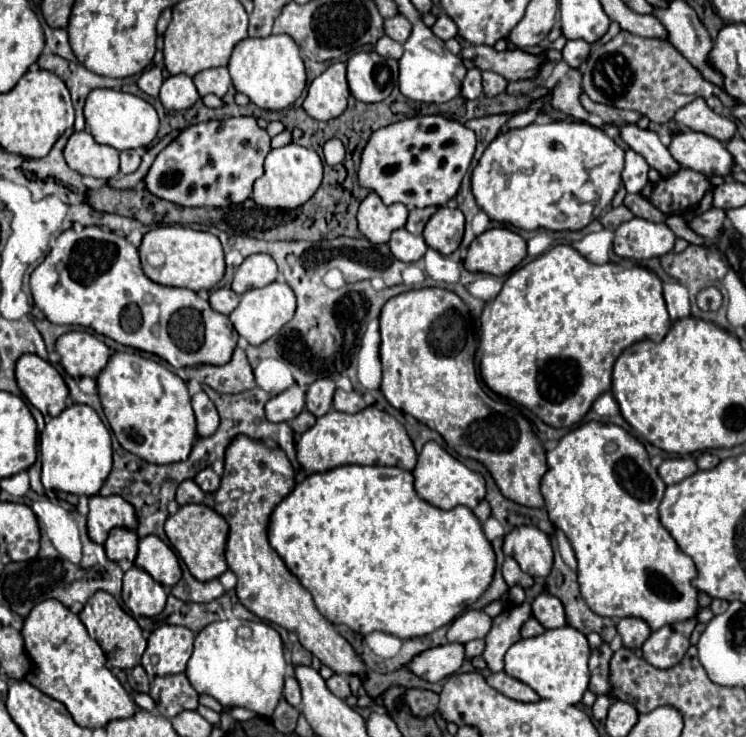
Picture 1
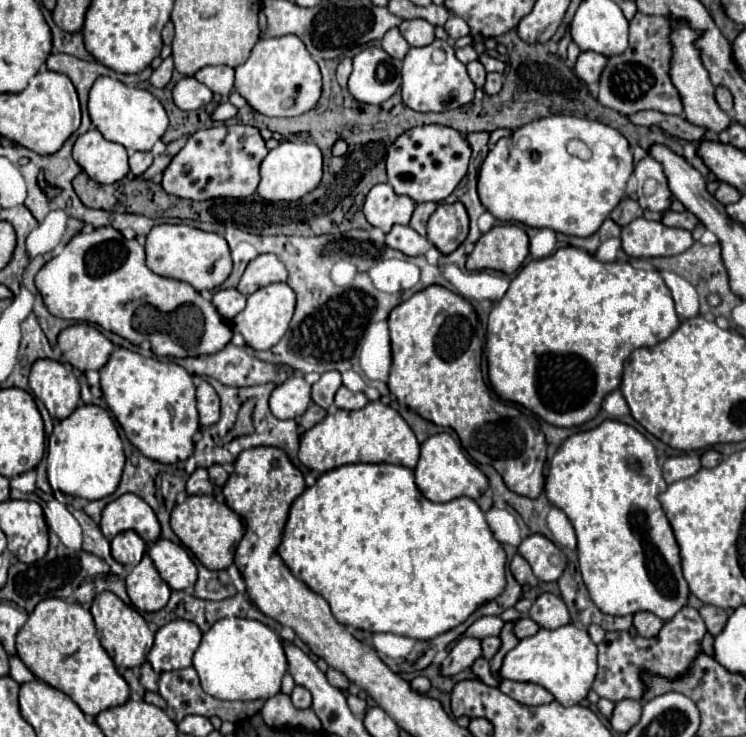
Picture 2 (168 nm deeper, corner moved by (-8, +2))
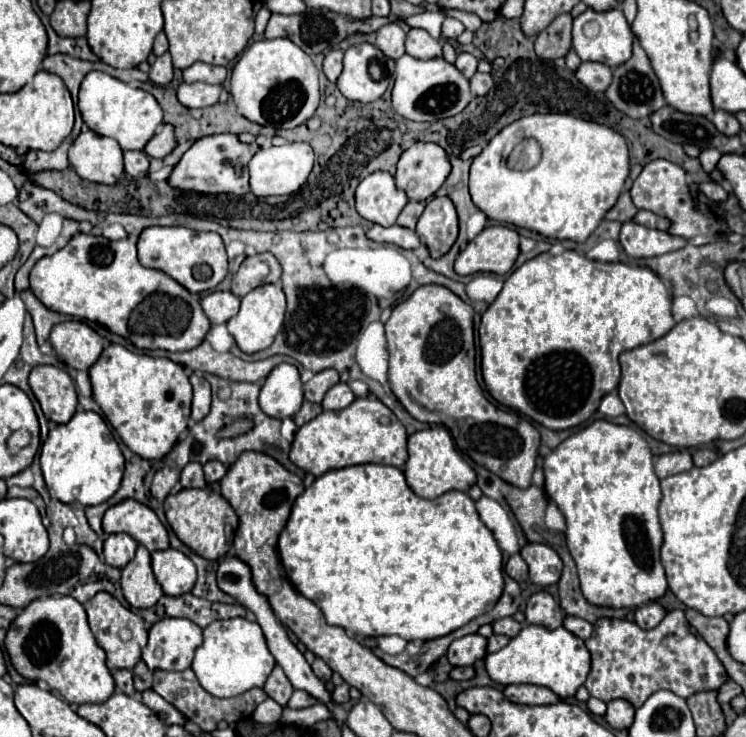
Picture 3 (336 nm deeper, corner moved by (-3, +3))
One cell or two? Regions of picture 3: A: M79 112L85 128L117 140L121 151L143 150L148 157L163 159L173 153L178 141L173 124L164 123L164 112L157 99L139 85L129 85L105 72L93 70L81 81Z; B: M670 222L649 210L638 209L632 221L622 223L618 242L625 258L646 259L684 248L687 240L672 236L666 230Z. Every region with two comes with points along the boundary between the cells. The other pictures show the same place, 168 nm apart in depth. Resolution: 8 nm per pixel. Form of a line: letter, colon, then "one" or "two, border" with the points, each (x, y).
A: two, border (163, 123), (157, 128), (143, 148)
B: two, border (632, 221), (649, 227), (665, 231)

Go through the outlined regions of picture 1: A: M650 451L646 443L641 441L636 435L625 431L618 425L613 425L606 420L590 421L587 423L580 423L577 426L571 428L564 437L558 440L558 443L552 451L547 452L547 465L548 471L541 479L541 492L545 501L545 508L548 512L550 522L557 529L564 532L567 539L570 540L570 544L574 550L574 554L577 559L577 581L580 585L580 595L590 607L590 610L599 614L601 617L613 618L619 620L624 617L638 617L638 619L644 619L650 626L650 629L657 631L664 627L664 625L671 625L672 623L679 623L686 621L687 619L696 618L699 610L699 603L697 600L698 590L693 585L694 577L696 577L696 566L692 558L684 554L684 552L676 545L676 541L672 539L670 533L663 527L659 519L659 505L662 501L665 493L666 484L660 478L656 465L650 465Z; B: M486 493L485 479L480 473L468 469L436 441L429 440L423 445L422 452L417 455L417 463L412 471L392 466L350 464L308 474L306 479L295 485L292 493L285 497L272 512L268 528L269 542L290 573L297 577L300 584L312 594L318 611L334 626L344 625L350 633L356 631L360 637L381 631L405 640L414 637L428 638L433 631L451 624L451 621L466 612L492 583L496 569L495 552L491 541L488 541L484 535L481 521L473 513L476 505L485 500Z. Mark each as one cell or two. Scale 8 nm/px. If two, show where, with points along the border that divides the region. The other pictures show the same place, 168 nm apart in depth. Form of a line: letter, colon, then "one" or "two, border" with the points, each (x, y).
A: one
B: two, border (411, 471), (414, 491), (420, 497), (440, 508), (463, 504), (472, 510)

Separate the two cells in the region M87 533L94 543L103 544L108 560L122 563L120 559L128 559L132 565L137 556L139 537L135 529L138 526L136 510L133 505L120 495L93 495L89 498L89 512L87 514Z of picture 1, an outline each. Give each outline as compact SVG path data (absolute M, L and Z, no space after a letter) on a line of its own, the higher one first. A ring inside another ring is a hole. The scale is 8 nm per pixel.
M93 495L89 498L87 533L94 543L103 544L114 528L135 530L138 526L136 510L120 495Z
M118 527L110 531L103 546L108 560L122 563L120 559L128 559L128 565L132 565L137 556L138 544L139 537L135 530Z

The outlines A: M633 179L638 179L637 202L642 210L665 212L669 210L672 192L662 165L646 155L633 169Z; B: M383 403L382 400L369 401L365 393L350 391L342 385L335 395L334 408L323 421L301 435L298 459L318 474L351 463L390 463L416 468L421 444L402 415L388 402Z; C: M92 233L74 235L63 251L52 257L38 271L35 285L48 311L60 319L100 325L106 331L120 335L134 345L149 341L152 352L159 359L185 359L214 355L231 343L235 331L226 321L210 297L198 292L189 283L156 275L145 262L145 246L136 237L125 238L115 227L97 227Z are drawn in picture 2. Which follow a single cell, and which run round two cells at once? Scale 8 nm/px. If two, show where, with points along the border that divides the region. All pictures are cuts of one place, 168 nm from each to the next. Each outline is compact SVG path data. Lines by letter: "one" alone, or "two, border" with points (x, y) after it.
A: one
B: two, border (369, 401), (361, 408), (351, 410), (334, 408)
C: one

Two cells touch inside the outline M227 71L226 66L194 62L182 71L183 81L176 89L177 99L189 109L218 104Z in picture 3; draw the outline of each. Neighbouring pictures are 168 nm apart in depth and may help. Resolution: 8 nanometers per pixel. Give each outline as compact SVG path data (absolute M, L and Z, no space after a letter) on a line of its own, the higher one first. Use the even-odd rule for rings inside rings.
M194 62L191 66L183 69L182 82L206 82L206 84L222 84L227 74L226 66L205 64L205 62Z
M182 82L176 89L177 99L189 109L211 107L218 104L223 87L222 84L206 84L206 82Z

